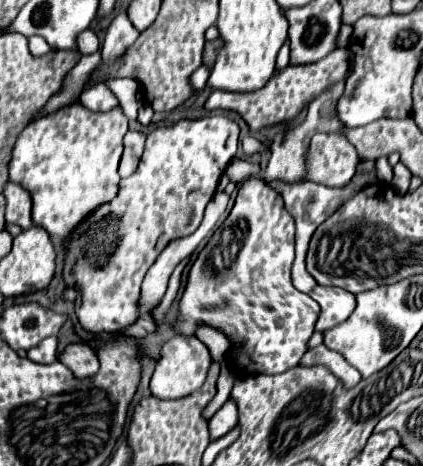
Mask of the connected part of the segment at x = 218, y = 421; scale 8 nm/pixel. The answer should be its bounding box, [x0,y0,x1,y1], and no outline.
[209,400,237,442]

